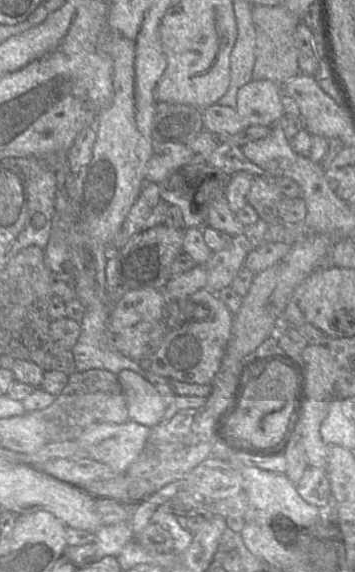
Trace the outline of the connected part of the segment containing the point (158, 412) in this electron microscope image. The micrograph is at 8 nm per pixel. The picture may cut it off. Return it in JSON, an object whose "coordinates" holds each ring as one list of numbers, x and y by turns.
{"coordinates":[[124,371,118,381,122,388,131,422,152,429,159,425,167,406,156,388,143,374]]}

